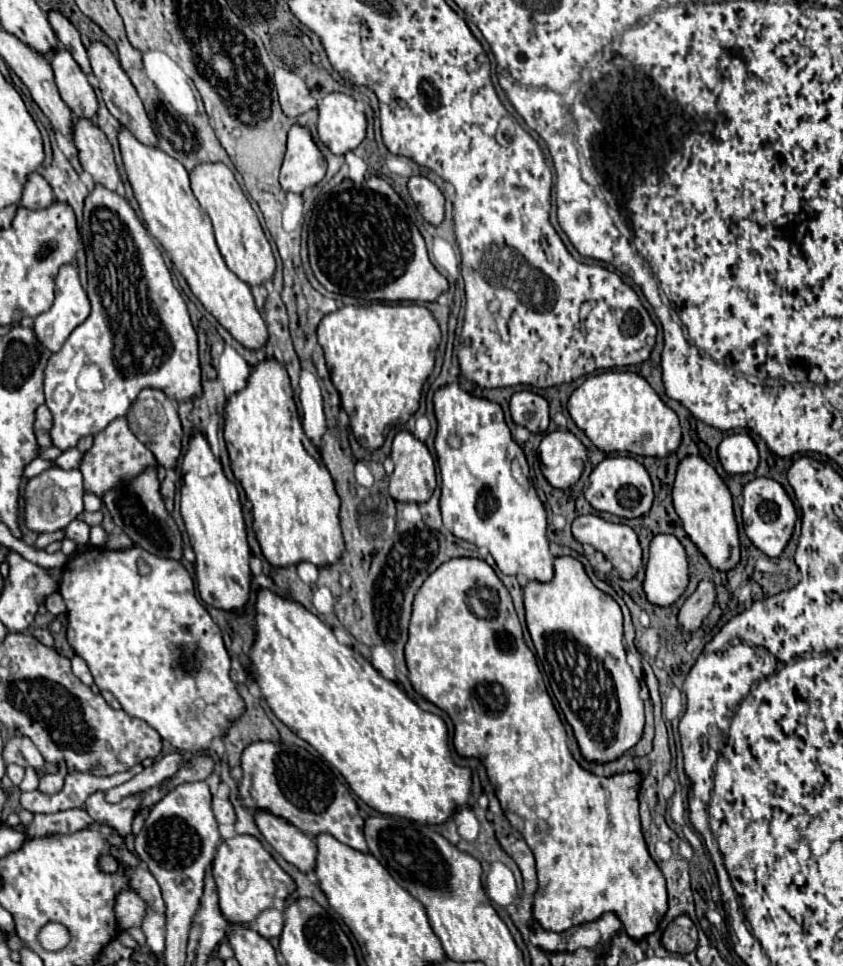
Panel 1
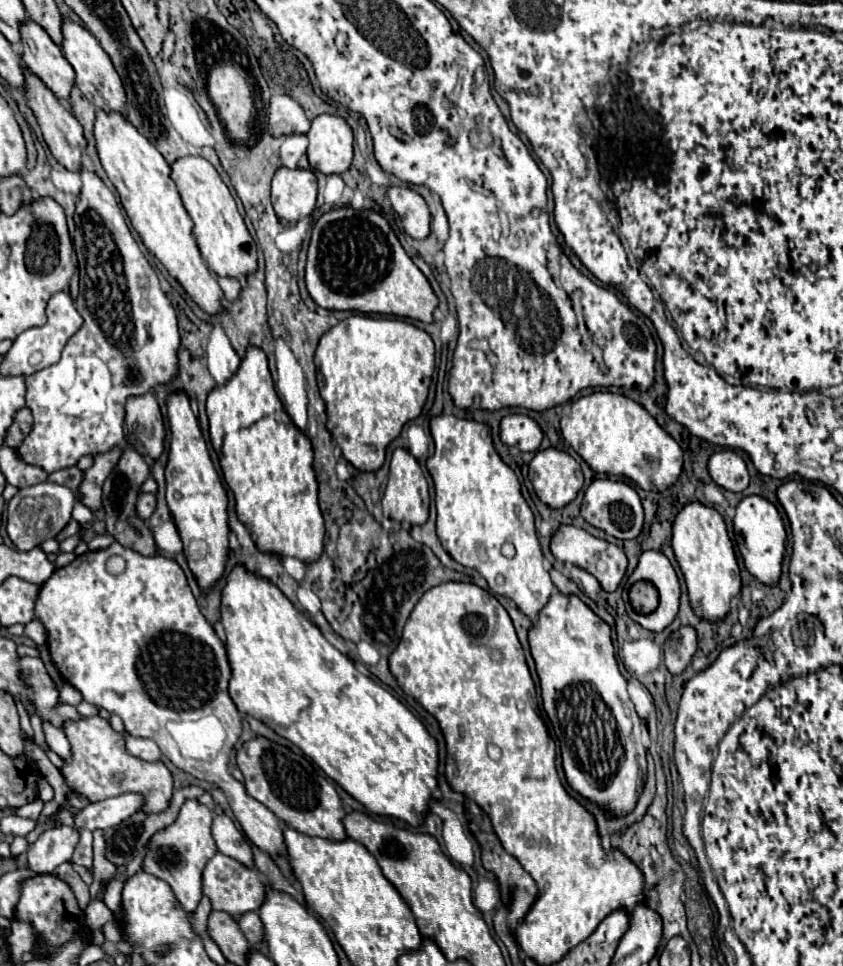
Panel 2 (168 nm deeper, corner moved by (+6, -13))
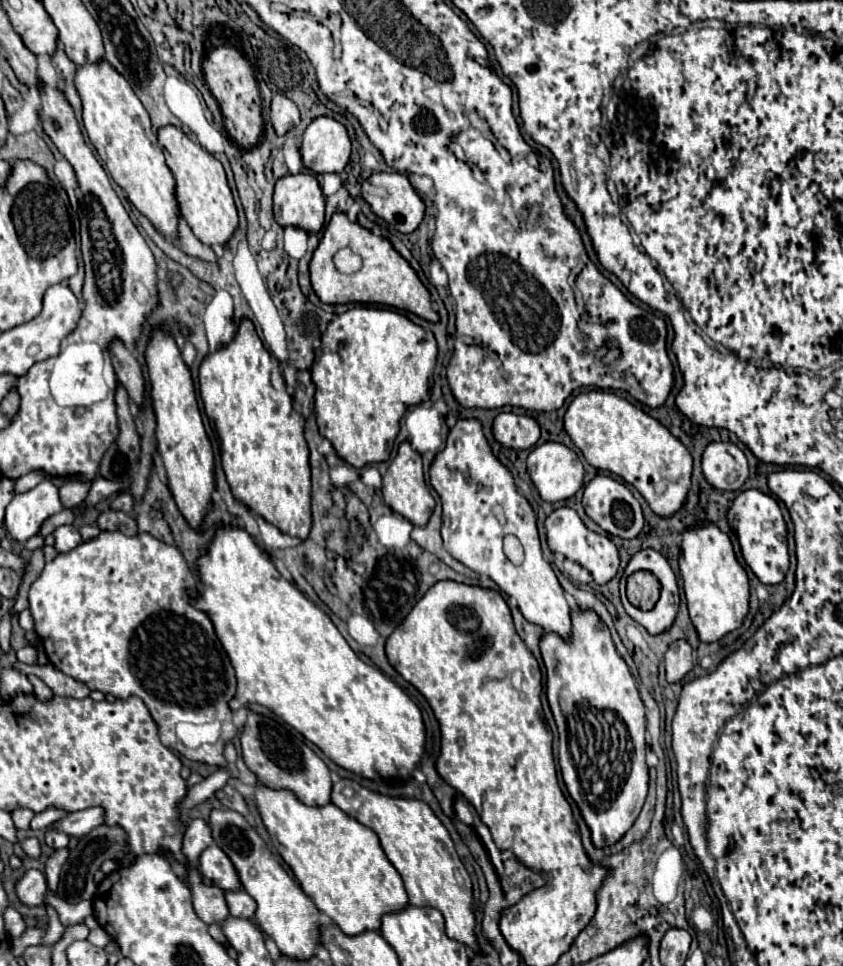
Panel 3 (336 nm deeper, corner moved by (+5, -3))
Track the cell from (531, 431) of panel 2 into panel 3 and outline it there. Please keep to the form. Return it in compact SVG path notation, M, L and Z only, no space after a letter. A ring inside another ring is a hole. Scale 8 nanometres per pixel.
M499 413L493 423L493 437L503 447L531 449L539 439L539 425L527 415Z

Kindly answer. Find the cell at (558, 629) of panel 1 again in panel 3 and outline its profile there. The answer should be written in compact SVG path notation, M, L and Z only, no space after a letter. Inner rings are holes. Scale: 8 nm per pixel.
M571 611L573 615L573 635L571 635L571 641L563 641L559 635L555 633L547 633L543 639L541 639L541 653L543 653L543 663L545 663L545 669L547 669L547 699L549 699L549 705L551 705L551 711L553 711L553 717L555 717L555 723L557 723L557 731L559 731L559 765L561 765L561 775L563 775L563 783L569 791L569 795L573 797L575 805L579 807L581 811L581 817L583 821L587 823L589 831L591 831L591 841L597 849L603 849L607 845L613 845L617 843L633 825L633 821L637 819L641 807L643 807L643 801L645 801L645 795L647 795L647 781L649 781L649 773L647 773L647 763L645 763L645 707L643 707L643 701L639 697L639 691L637 691L637 683L635 679L631 677L629 673L629 667L627 663L617 655L615 651L615 645L613 645L613 639L611 639L611 633L607 629L607 625L593 613L593 611Z

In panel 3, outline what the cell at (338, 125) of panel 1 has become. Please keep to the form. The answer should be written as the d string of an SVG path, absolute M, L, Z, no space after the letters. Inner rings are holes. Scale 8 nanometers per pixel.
M317 117L303 133L301 161L313 173L343 173L351 153L347 129L329 117Z

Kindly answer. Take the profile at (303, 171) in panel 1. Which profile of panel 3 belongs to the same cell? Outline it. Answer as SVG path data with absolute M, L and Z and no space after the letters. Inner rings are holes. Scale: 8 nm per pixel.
M311 173L285 175L275 185L275 221L281 227L299 227L319 233L325 225L325 195Z

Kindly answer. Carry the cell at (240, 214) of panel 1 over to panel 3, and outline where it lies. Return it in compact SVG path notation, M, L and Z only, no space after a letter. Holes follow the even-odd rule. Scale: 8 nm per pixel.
M163 125L157 133L157 145L165 153L167 165L175 177L175 199L181 217L189 223L195 237L205 245L225 245L237 227L237 209L227 185L223 165L195 143L183 129L175 125Z

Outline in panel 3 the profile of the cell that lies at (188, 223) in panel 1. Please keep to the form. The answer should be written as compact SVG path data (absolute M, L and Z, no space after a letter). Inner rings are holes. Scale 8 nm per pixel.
M105 59L97 61L97 63L85 63L79 65L75 71L75 87L77 93L81 97L83 103L83 127L87 131L87 137L91 141L91 145L97 149L99 157L103 159L109 175L115 179L115 183L127 193L127 199L163 233L163 235L171 235L177 237L177 201L175 201L175 179L165 163L165 155L163 151L157 147L157 137L151 129L151 121L149 115L145 111L145 107L141 105L141 101L137 99L137 95L133 93L129 81L125 77L121 77L121 73L117 73L117 69L113 69L113 65Z

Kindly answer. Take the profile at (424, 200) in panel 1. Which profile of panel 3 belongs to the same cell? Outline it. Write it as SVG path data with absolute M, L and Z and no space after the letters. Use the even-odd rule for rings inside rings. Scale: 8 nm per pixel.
M373 173L369 179L361 185L361 197L371 205L371 211L385 219L389 225L393 225L399 233L413 233L417 225L423 221L425 205L421 197L411 187L409 179L401 173Z

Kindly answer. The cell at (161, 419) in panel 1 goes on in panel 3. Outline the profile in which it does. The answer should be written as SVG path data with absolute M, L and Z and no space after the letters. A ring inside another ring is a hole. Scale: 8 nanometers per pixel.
M113 339L109 343L109 353L111 353L111 361L113 361L113 369L117 373L117 379L123 383L129 397L137 405L141 405L143 403L143 391L145 391L145 379L143 379L143 373L141 373L137 359L123 345L123 341L117 341L117 339Z

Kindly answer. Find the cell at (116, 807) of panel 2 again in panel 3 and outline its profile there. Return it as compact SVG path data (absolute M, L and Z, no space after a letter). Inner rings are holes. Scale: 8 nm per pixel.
M91 807L91 809L75 811L75 813L61 817L53 825L49 825L49 829L59 831L59 833L67 833L71 837L85 837L91 829L99 827L101 823L103 823L103 809Z

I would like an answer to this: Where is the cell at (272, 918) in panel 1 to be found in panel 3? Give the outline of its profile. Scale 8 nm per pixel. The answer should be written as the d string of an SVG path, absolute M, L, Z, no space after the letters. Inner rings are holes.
M225 891L225 901L229 907L229 913L233 917L243 917L243 919L251 919L255 915L255 901L243 891Z

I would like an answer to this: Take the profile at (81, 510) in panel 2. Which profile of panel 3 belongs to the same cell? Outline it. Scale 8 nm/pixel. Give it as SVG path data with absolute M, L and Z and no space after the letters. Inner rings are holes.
M67 481L67 483L63 483L59 487L59 495L61 495L63 507L79 505L87 497L89 487L91 487L91 481L89 483L85 483L85 481Z

